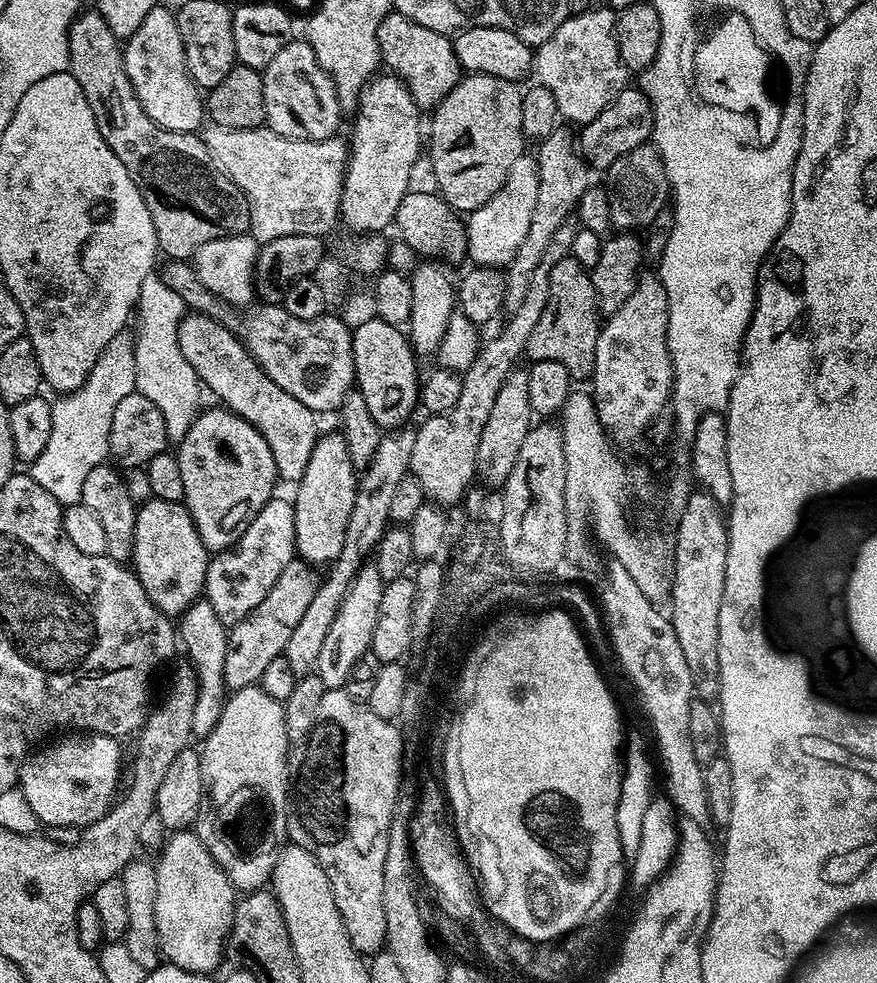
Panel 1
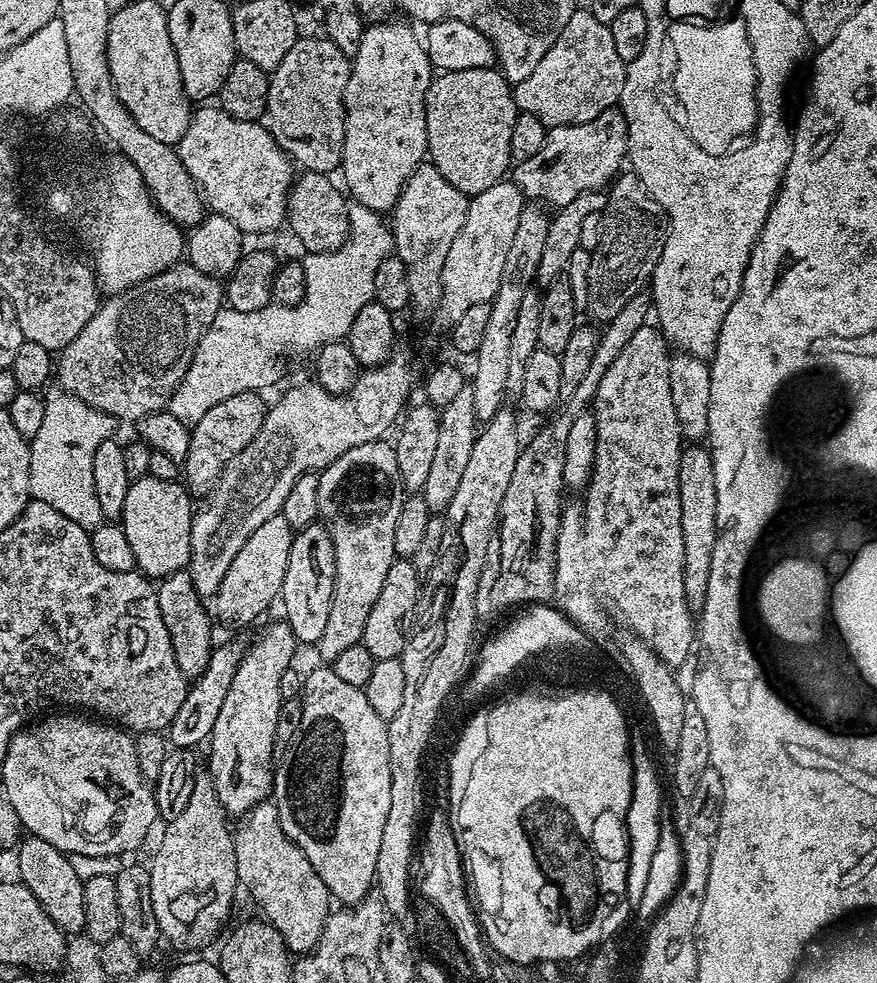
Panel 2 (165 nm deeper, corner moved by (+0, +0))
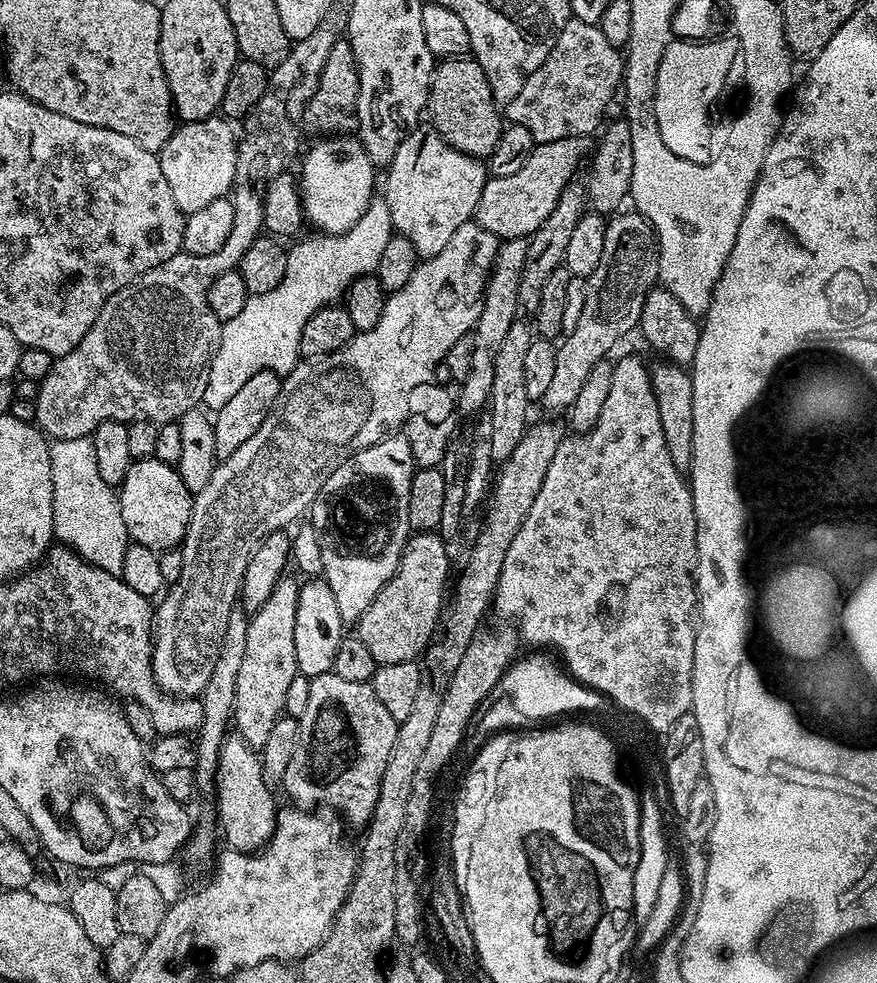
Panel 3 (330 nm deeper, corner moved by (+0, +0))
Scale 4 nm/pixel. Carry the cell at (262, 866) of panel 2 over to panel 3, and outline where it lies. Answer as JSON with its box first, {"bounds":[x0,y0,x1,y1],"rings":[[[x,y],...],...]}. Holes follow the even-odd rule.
{"bounds":[216,734,278,852],"rings":[[[228,734],[218,758],[216,771],[216,816],[219,831],[229,849],[233,852],[259,852],[267,844],[276,829],[278,803],[273,789],[262,782],[262,762],[257,749],[251,748],[243,738]]]}

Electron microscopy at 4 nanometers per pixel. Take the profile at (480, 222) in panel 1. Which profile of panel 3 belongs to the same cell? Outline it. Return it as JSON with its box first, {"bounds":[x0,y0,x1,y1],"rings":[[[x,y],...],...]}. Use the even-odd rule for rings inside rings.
{"bounds":[152,222,498,697],"rings":[[[469,222],[458,226],[458,231],[450,237],[450,242],[446,242],[446,247],[438,254],[421,259],[416,265],[414,274],[410,274],[410,278],[406,281],[406,286],[402,286],[402,290],[391,293],[385,299],[382,318],[378,318],[378,323],[374,327],[365,332],[357,332],[350,342],[346,342],[346,346],[342,346],[342,350],[338,350],[334,354],[301,359],[297,363],[296,369],[283,377],[280,393],[266,422],[262,422],[262,426],[258,426],[258,430],[254,434],[250,434],[250,438],[246,438],[246,442],[242,442],[242,446],[238,446],[238,450],[234,450],[234,454],[230,454],[230,458],[219,461],[214,474],[210,474],[210,482],[206,482],[206,486],[202,486],[202,490],[195,493],[188,529],[184,535],[184,542],[179,547],[182,554],[182,574],[178,574],[175,584],[163,593],[162,599],[159,601],[161,604],[155,605],[152,617],[152,676],[156,679],[156,685],[169,696],[199,697],[206,682],[210,682],[210,670],[214,670],[222,634],[226,632],[226,618],[230,618],[230,610],[237,605],[242,578],[246,574],[246,566],[250,562],[250,554],[262,542],[262,538],[266,538],[271,532],[287,529],[289,527],[287,524],[295,525],[301,519],[299,516],[303,512],[305,515],[311,509],[314,498],[322,490],[326,478],[330,478],[330,474],[334,474],[334,470],[338,470],[338,466],[342,466],[342,462],[346,462],[356,452],[361,452],[371,444],[378,443],[384,437],[393,435],[408,418],[410,390],[414,390],[414,386],[433,383],[435,368],[444,362],[450,346],[454,346],[454,342],[458,342],[458,338],[469,335],[475,329],[478,314],[482,314],[484,287],[488,281],[488,273],[492,271],[497,247],[498,238],[481,224]]]}

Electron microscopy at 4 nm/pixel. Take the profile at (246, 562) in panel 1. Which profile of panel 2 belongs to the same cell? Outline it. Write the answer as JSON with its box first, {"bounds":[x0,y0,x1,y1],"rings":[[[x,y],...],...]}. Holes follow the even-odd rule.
{"bounds":[214,514,294,628],"rings":[[[281,514],[274,518],[266,518],[266,522],[262,522],[262,526],[258,526],[258,530],[254,530],[254,534],[250,534],[250,538],[246,538],[246,546],[242,546],[242,550],[238,550],[237,557],[230,564],[230,570],[226,570],[226,578],[222,578],[222,586],[216,591],[214,603],[216,603],[217,613],[215,612],[215,615],[218,620],[218,615],[220,615],[222,623],[233,624],[236,628],[244,628],[247,624],[254,623],[272,603],[277,603],[282,590],[282,578],[286,578],[286,570],[290,562],[290,546],[293,535],[294,529]]]}

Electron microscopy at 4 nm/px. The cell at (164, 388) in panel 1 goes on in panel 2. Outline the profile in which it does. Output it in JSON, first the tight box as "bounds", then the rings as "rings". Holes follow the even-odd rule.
{"bounds":[167,202,395,425],"rings":[[[355,202],[348,204],[348,222],[350,235],[348,241],[333,252],[309,252],[303,257],[302,263],[306,274],[306,294],[302,302],[294,306],[268,304],[264,309],[254,313],[239,313],[238,310],[228,308],[214,314],[210,326],[202,334],[196,347],[194,358],[188,364],[182,382],[174,390],[168,401],[167,411],[178,418],[178,422],[186,425],[197,424],[206,414],[206,410],[214,410],[218,402],[226,402],[234,394],[243,392],[259,393],[260,388],[268,388],[280,380],[284,372],[284,356],[300,356],[303,352],[315,353],[322,344],[333,344],[335,340],[344,340],[350,326],[354,326],[354,318],[362,306],[373,303],[374,273],[378,271],[379,263],[395,251],[395,244],[389,223],[383,215],[370,206],[362,206]]]}

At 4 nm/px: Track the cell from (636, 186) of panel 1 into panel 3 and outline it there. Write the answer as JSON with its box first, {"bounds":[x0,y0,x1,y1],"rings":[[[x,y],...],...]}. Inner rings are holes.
{"bounds":[543,210,660,410],"rings":[[[624,210],[613,215],[606,223],[606,246],[602,246],[602,262],[598,262],[598,270],[586,278],[586,302],[582,302],[578,326],[574,326],[574,330],[570,330],[559,341],[554,382],[550,382],[546,390],[543,407],[561,410],[571,408],[590,370],[605,360],[608,351],[631,328],[633,331],[639,325],[642,302],[646,302],[646,294],[657,287],[659,279],[660,246],[652,223],[635,210]]]}

